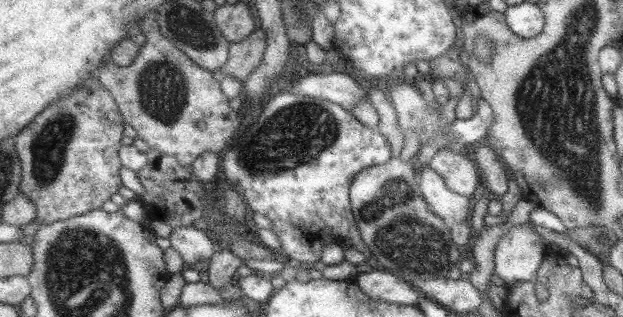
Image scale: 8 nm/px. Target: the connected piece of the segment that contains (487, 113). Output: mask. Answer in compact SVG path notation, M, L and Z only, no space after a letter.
M483 99L475 102L475 109L469 118L455 118L448 133L452 139L464 145L484 142L489 127L493 122L492 108Z

